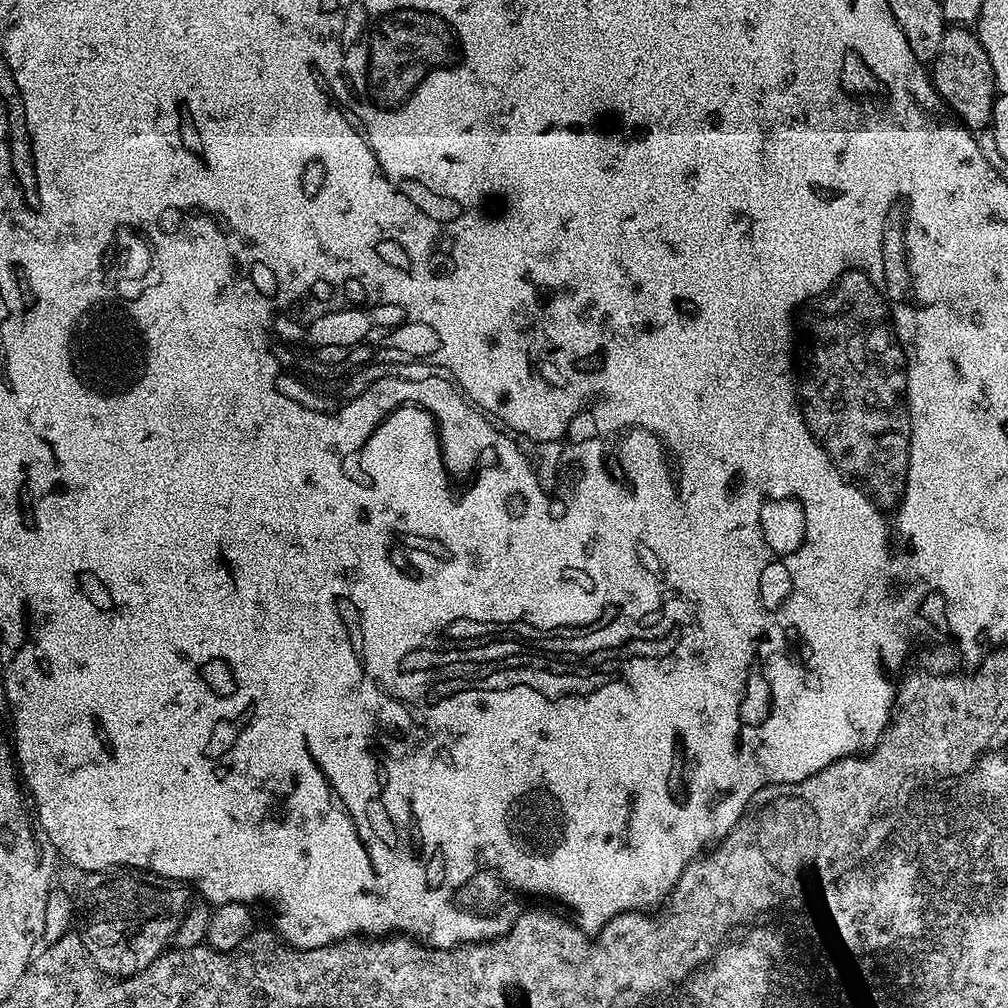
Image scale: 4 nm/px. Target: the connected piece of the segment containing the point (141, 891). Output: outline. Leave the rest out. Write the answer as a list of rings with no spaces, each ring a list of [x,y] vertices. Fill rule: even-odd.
[[[123,866],[87,873],[79,890],[74,893],[74,920],[77,925],[80,923],[78,934],[93,965],[107,976],[121,978],[149,968],[171,945],[174,930],[178,930],[178,924],[189,910],[187,891],[189,889],[179,880],[168,880],[164,876]]]

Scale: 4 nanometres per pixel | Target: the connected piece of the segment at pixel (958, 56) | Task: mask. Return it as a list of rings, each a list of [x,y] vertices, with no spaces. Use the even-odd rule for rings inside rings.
[[[952,26],[945,31],[942,46],[930,64],[932,85],[952,109],[961,124],[969,130],[987,129],[992,123],[992,107],[997,98],[996,79],[990,58],[979,35],[964,26]]]

